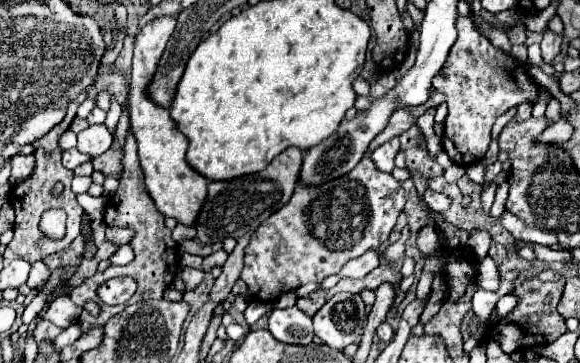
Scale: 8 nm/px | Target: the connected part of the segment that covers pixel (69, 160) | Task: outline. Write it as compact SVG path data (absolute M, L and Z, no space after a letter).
M70 148L70 150L66 150L66 152L62 154L62 164L64 164L68 170L74 170L76 166L80 166L80 164L86 162L86 160L90 160L90 156L78 152L76 148Z

